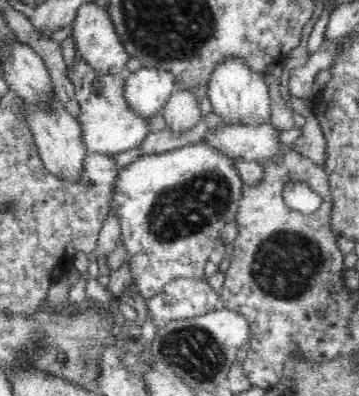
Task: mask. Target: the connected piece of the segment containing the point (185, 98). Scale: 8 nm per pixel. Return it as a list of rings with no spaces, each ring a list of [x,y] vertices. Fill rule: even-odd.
[[[187,89],[174,91],[160,114],[166,121],[166,128],[174,133],[184,133],[192,129],[202,117],[199,100]]]

